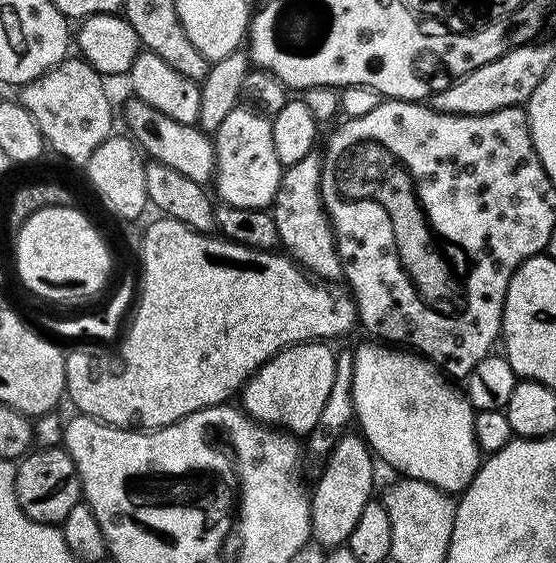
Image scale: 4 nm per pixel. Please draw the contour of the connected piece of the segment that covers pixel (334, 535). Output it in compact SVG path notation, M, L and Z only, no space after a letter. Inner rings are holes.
M356 432L344 433L339 443L335 443L335 447L324 462L325 470L317 481L317 490L312 490L309 502L313 528L311 537L318 546L336 547L348 542L363 507L367 507L367 503L374 496L373 461L375 462L374 454L364 436Z

